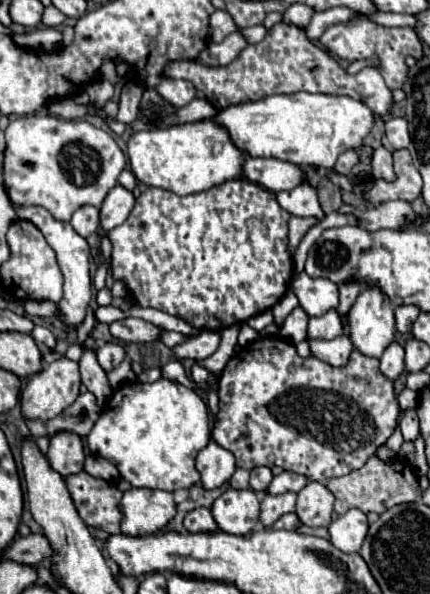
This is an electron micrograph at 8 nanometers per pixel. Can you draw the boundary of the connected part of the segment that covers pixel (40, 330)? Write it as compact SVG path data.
M37 327L37 329L35 329L35 333L31 333L31 337L35 339L35 343L39 345L39 349L41 349L43 353L53 351L53 349L55 349L55 345L57 345L57 341L55 341L53 333L51 333L49 329L45 329L45 327Z

